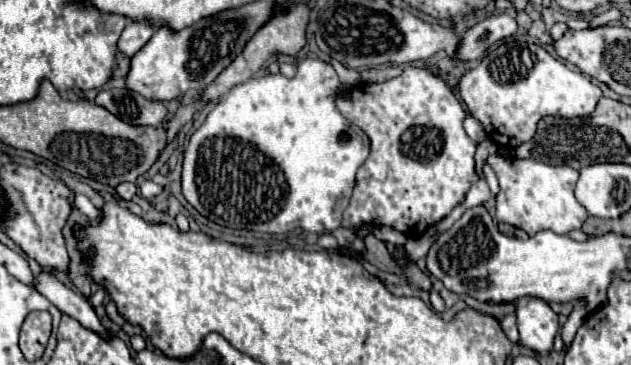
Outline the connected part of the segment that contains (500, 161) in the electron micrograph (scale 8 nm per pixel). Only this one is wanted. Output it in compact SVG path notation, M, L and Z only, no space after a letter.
M489 156L487 158L489 166L495 170L499 178L499 194L497 194L497 220L517 226L525 230L529 236L537 234L539 230L551 230L555 234L567 234L569 230L581 228L581 224L587 220L587 210L577 202L573 190L579 178L579 172L571 166L551 166L543 162L533 162L533 160L519 160L519 158L503 158L503 156Z

